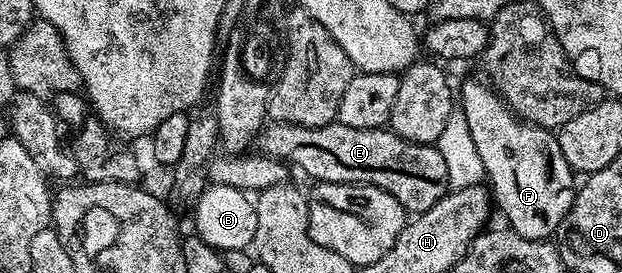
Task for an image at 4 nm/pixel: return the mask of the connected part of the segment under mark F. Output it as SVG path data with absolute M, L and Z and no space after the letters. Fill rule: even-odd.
M486 80L467 81L463 90L458 90L457 97L461 108L465 111L469 133L473 135L473 144L477 146L477 155L481 155L481 163L486 180L490 183L497 209L503 212L506 224L517 235L534 241L547 241L558 230L568 211L575 206L577 177L569 167L565 155L561 155L558 136L550 129L542 129L516 117L507 102L495 92Z

